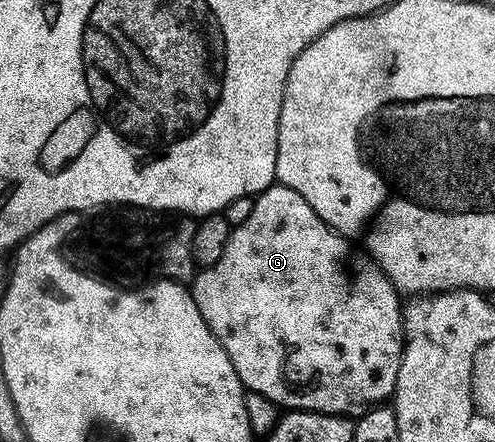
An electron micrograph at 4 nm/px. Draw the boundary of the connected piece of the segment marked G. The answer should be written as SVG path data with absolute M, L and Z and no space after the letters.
M280 184L268 186L253 198L251 216L243 224L232 227L223 256L215 264L198 269L192 283L193 299L213 335L227 352L242 386L251 394L267 396L278 408L290 410L310 410L320 414L356 415L366 408L372 408L386 400L392 399L397 388L399 364L405 351L405 332L403 329L403 302L391 280L381 271L372 258L358 252L351 245L350 239L344 238L331 229L325 221L295 192Z

